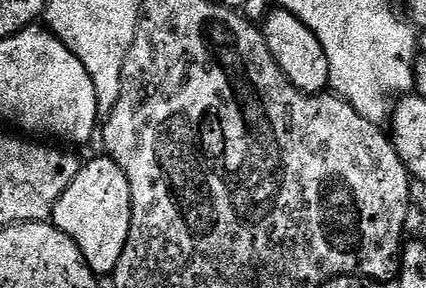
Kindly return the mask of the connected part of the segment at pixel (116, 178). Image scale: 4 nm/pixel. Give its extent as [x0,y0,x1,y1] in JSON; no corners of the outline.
[52,156,133,262]

